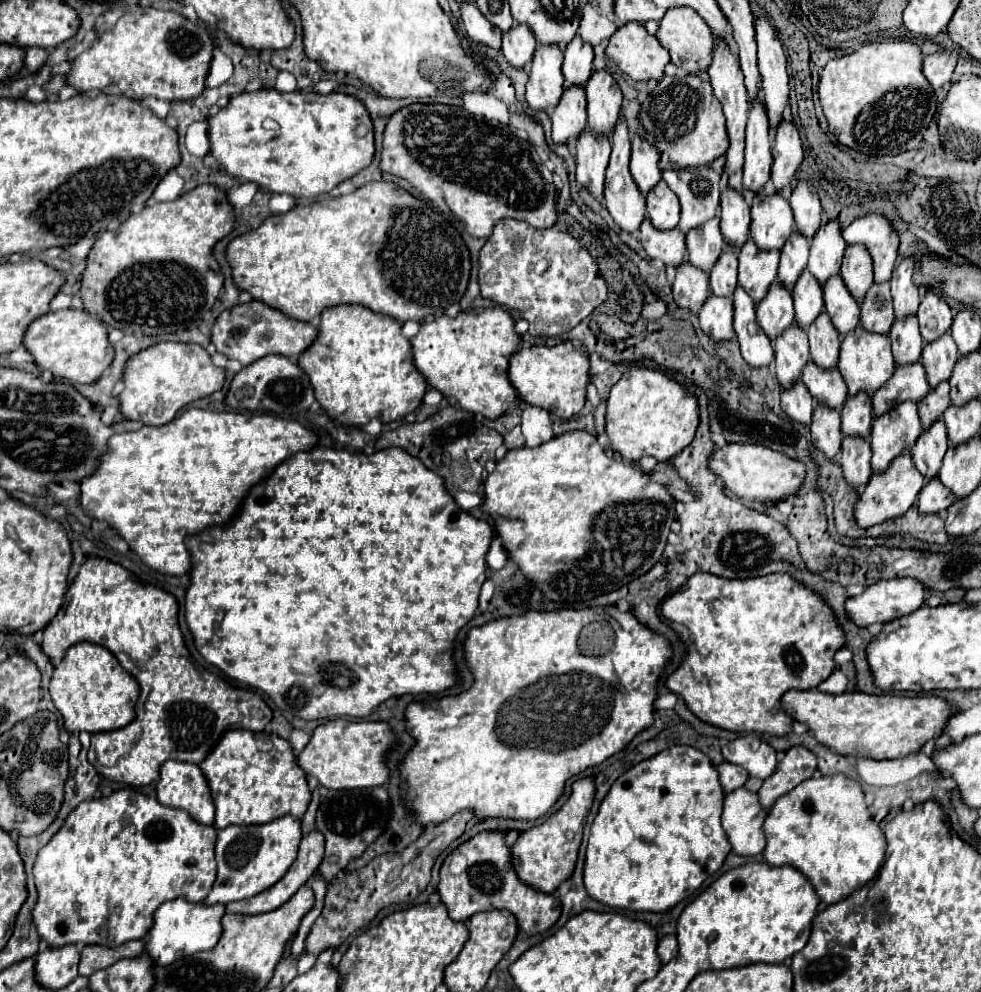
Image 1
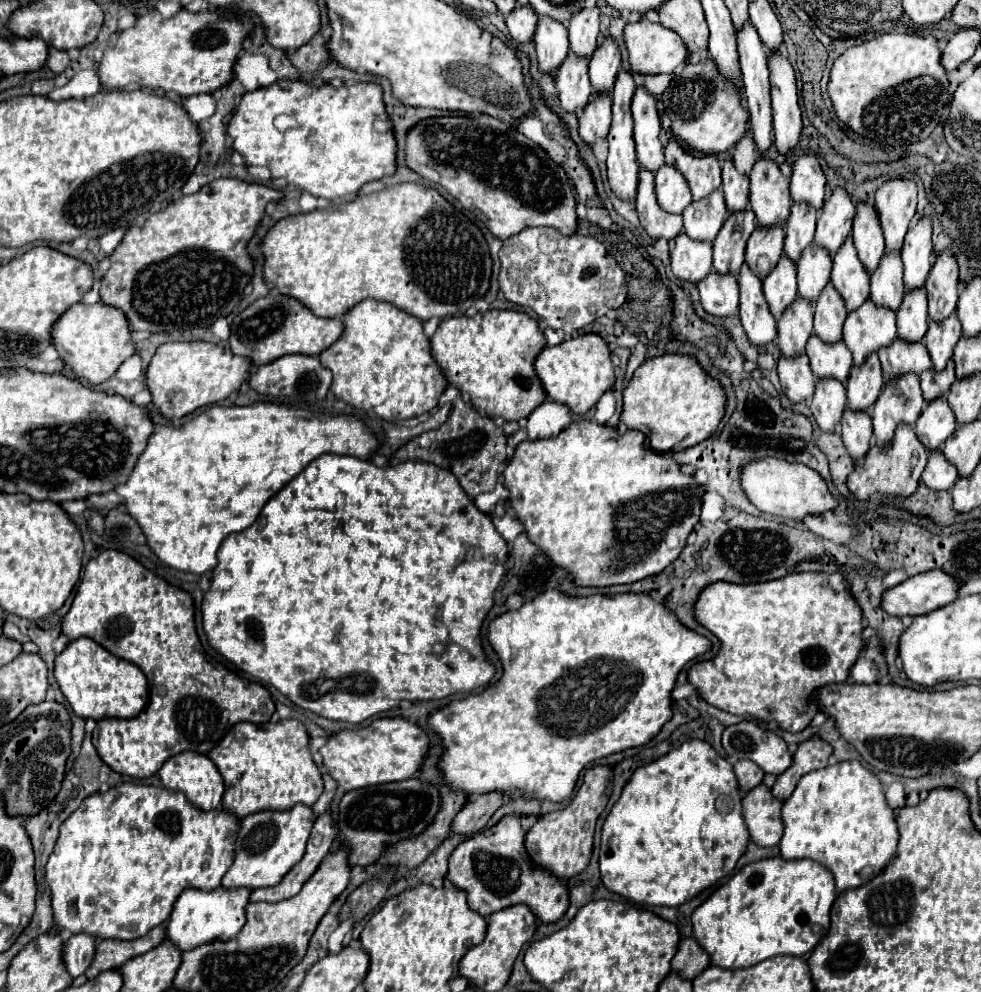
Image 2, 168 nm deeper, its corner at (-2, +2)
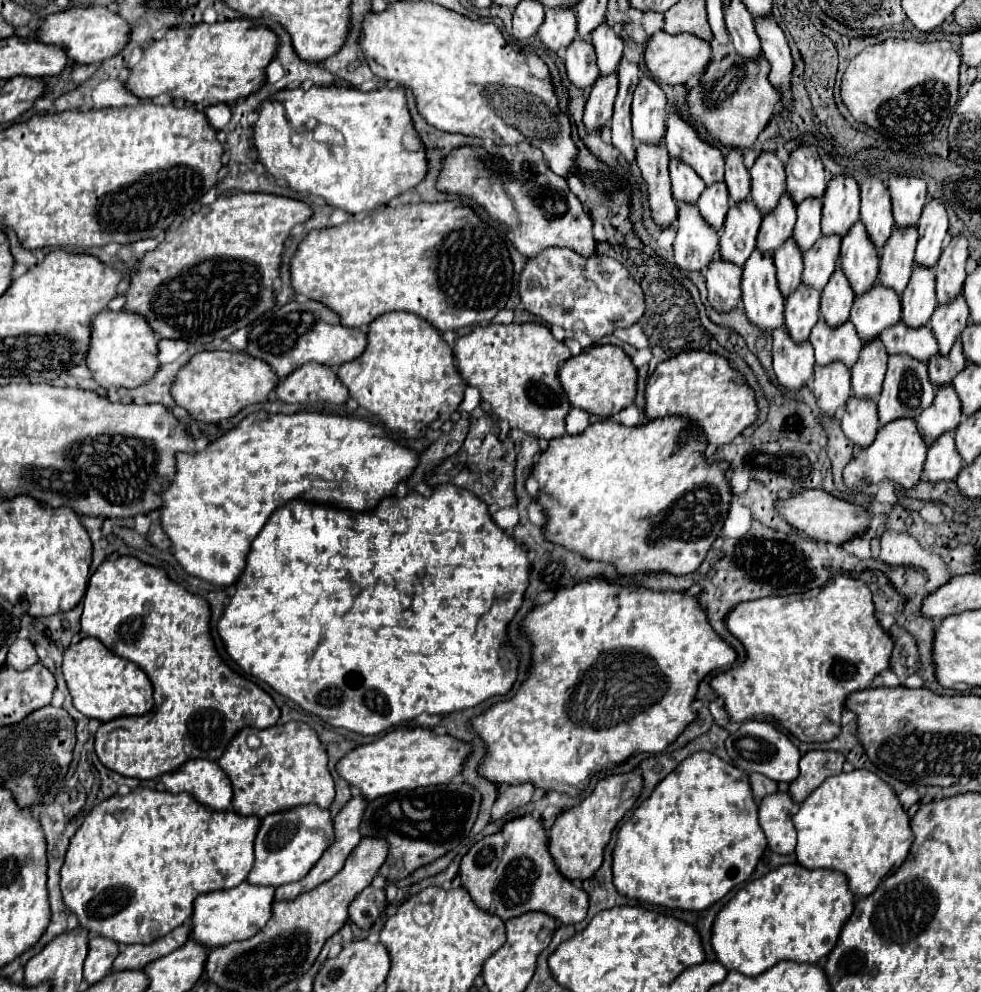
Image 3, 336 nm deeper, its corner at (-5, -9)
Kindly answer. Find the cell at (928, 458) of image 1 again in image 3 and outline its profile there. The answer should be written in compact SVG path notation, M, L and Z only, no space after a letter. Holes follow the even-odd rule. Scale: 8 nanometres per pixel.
M951 385L939 387L929 409L925 409L917 419L917 429L921 439L931 445L939 435L953 433L961 419L961 403Z

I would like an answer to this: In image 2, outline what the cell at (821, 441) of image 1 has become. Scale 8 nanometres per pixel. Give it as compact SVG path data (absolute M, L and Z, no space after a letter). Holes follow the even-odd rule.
M816 380L814 400L810 404L816 424L824 432L834 432L846 408L846 388L840 380Z

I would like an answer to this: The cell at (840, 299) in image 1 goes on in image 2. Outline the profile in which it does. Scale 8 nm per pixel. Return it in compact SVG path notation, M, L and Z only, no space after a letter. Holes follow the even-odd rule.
M848 236L848 240L834 256L830 280L844 296L848 310L856 310L856 306L860 306L870 296L870 274L864 264L860 264L858 252L852 244L852 236Z

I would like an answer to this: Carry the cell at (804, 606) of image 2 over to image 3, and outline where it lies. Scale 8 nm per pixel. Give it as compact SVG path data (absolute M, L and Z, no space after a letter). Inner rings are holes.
M839 575L835 579L831 579L825 587L819 589L811 589L807 593L799 593L799 595L785 595L785 597L771 597L771 599L755 599L751 603L739 603L739 607L733 607L727 617L725 617L725 627L727 631L739 639L745 647L745 661L735 665L729 671L717 673L711 679L711 689L715 691L715 695L719 699L723 699L723 707L729 715L729 719L733 723L741 723L747 719L773 719L777 725L785 727L793 737L797 737L799 741L805 743L815 743L815 741L831 741L833 737L839 735L841 731L841 713L843 713L843 701L851 691L859 691L859 689L867 689L873 681L875 675L879 675L881 671L885 671L889 667L889 657L891 657L891 649L893 649L893 641L891 637L881 629L879 621L873 615L873 601L871 601L871 591L869 587L859 581L859 579L851 579L845 575Z

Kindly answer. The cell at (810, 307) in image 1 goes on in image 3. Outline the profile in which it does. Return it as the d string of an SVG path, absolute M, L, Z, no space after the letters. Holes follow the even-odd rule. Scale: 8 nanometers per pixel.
M831 235L831 237L819 237L815 245L803 255L803 277L801 281L809 287L815 287L817 291L823 291L827 285L829 277L835 271L837 257L839 257L839 245L841 237Z

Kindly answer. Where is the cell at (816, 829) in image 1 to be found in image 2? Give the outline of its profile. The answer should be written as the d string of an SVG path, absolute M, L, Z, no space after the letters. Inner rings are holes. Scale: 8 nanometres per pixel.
M858 760L838 762L804 776L798 782L794 794L782 806L782 820L786 826L784 836L780 840L782 858L786 860L810 858L824 864L828 870L832 870L838 892L858 888L866 884L870 878L874 878L876 874L880 874L882 868L894 856L898 844L896 816L884 798L884 788L876 778L876 774L866 766L862 766Z

